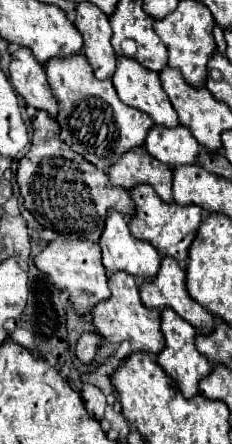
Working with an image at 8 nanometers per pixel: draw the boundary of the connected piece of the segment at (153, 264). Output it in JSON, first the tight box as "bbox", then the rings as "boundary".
{"bbox":[100,212,160,280],"boundary":[[[110,212],[104,234],[100,238],[106,272],[126,272],[140,280],[154,280],[160,268],[160,254],[154,246],[134,240],[128,222],[120,212]]]}

